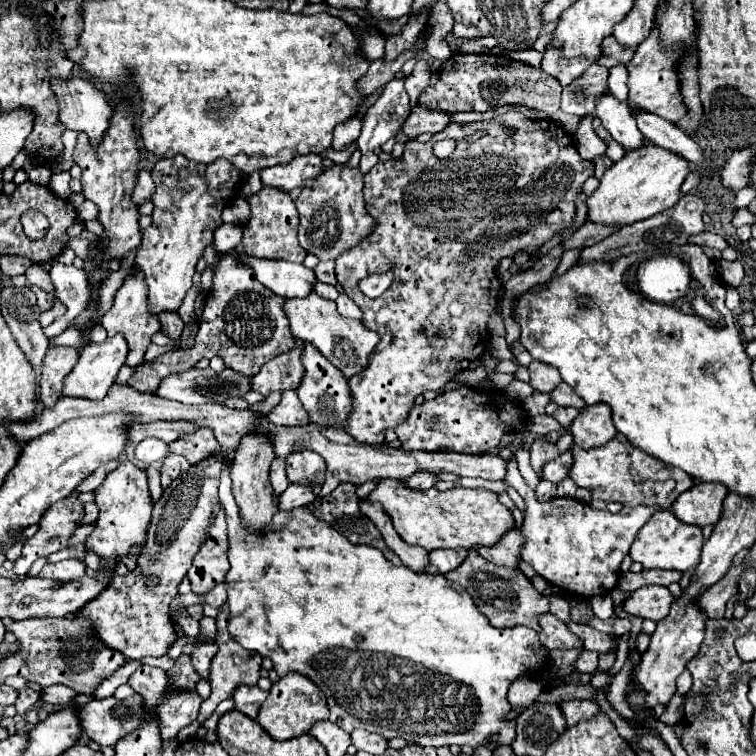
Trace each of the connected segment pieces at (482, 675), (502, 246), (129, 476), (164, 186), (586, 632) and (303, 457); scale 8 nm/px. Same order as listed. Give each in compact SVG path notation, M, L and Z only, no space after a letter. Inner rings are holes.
M224 468L220 476L220 502L226 510L226 522L228 522L228 538L230 538L230 548L228 548L228 560L230 560L230 570L226 574L226 588L228 588L228 604L230 604L230 632L238 642L250 650L258 650L262 656L272 658L274 670L278 676L286 676L288 672L296 670L304 676L308 676L316 686L326 694L328 706L330 706L330 722L338 724L346 732L352 732L356 728L380 734L384 738L394 738L400 736L408 744L420 744L420 746L470 746L470 748L480 748L486 744L498 746L510 746L516 738L516 718L506 718L514 706L508 702L506 694L510 684L526 674L528 670L536 670L536 674L544 674L548 668L548 658L550 650L540 644L536 630L526 628L526 626L514 626L514 628L494 628L490 626L488 618L478 610L478 606L472 602L470 594L456 586L454 582L446 580L442 574L430 574L430 572L412 572L408 566L394 566L390 564L384 554L378 548L370 546L356 546L350 544L348 538L342 538L342 534L330 530L326 522L316 518L312 512L304 508L294 508L292 512L276 512L272 524L264 532L264 536L250 534L242 526L242 520L238 516L238 506L232 496L232 482L230 482L230 470Z
M506 112L502 116L496 116L492 120L480 120L480 122L470 122L470 124L448 124L442 132L438 132L430 142L420 144L418 140L410 140L404 144L404 154L402 160L390 160L390 162L378 162L366 176L364 176L364 200L366 200L366 210L368 214L374 218L376 228L358 242L358 246L354 246L352 250L346 250L344 254L340 254L336 258L336 278L342 284L344 292L360 306L362 310L362 324L376 332L380 336L380 342L376 344L376 348L370 354L370 362L366 366L366 370L362 370L360 374L354 374L348 382L350 382L350 390L354 390L354 414L350 418L350 426L348 426L348 434L354 436L356 440L364 442L364 444L382 444L384 442L384 430L388 428L396 428L398 424L402 424L410 410L414 408L414 400L418 394L430 392L430 390L440 390L444 388L444 384L462 370L462 366L458 364L460 360L476 360L484 354L486 346L488 346L488 320L490 314L496 312L500 296L502 296L502 284L496 278L496 268L498 262L506 256L516 256L518 252L526 252L532 254L534 250L538 250L554 232L568 228L572 224L572 216L576 210L576 192L582 190L584 180L594 174L594 162L590 160L582 160L572 136L568 136L562 126L558 126L552 120L526 120L522 114L518 112ZM502 124L514 124L516 128L516 136L514 138L506 138ZM476 132L484 132L482 138L478 140L468 140L470 136L474 136ZM436 140L456 140L456 150L448 156L448 158L436 158L432 154L432 144ZM394 268L394 280L390 284L390 288L380 296L380 298L366 298L362 296L360 288L358 288L358 280L370 276L370 274L382 274L386 270Z
M132 462L120 464L114 472L106 476L100 488L96 488L96 504L100 506L98 526L86 538L86 548L100 558L120 560L130 554L132 546L146 540L146 532L152 518L152 498L148 490L148 474Z
M184 156L158 160L152 168L156 192L152 194L152 226L144 230L142 244L136 254L134 270L144 274L148 284L148 308L154 316L160 312L176 312L192 286L196 262L202 250L212 242L214 230L222 224L222 208L236 194L242 174L226 160L198 164Z
M570 620L570 622L566 622L566 626L568 626L570 632L574 632L584 642L586 650L594 650L594 652L600 652L600 654L604 654L608 650L616 650L616 644L610 640L608 634L602 634L588 624Z
M300 452L292 454L286 460L288 480L294 484L318 484L322 486L326 480L326 462L314 452Z

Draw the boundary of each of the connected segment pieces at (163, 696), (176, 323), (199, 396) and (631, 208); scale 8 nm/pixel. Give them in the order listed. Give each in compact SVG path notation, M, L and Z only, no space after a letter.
M140 666L129 678L128 684L144 698L146 704L154 706L158 720L160 720L160 734L164 740L176 740L178 732L182 728L186 728L190 722L194 722L194 718L198 716L200 710L200 696L196 692L168 692L168 676L164 670L160 668L152 668L152 666Z
M166 312L166 314L160 314L158 320L160 320L160 324L162 324L162 332L164 332L170 340L180 342L180 334L182 334L182 328L184 328L184 322L180 320L180 316Z
M190 368L182 374L172 374L166 380L162 380L162 384L158 386L156 394L168 400L176 400L182 404L206 404L206 402L226 402L228 398L242 398L244 394L248 394L252 390L252 378L244 376L236 370L224 368L222 372L214 372L212 368L206 370L198 370L198 368Z
M646 146L646 150L638 150L638 154L634 152L626 152L626 156L618 162L614 162L604 176L600 178L600 186L592 192L592 196L588 196L586 204L588 204L588 222L594 224L604 224L604 226L626 226L626 224L634 224L638 220L646 220L662 210L668 210L670 206L674 206L674 202L678 202L678 192L680 186L684 182L684 178L688 176L688 162L684 158L678 158L676 154L670 154L668 150L658 150L658 146Z

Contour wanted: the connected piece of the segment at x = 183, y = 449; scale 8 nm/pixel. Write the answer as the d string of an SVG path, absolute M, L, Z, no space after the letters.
M198 428L192 434L184 434L178 440L174 440L170 444L170 452L182 454L182 456L186 456L186 460L190 464L196 464L202 458L208 458L208 456L220 452L220 446L218 446L218 440L214 438L212 430Z

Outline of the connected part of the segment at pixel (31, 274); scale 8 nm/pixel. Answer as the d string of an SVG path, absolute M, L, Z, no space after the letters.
M32 264L30 270L26 270L26 278L28 278L28 282L30 282L32 286L38 286L38 288L42 288L44 292L50 292L52 296L56 294L56 288L54 288L54 284L52 284L52 280L50 280L50 274L44 272L38 264Z

